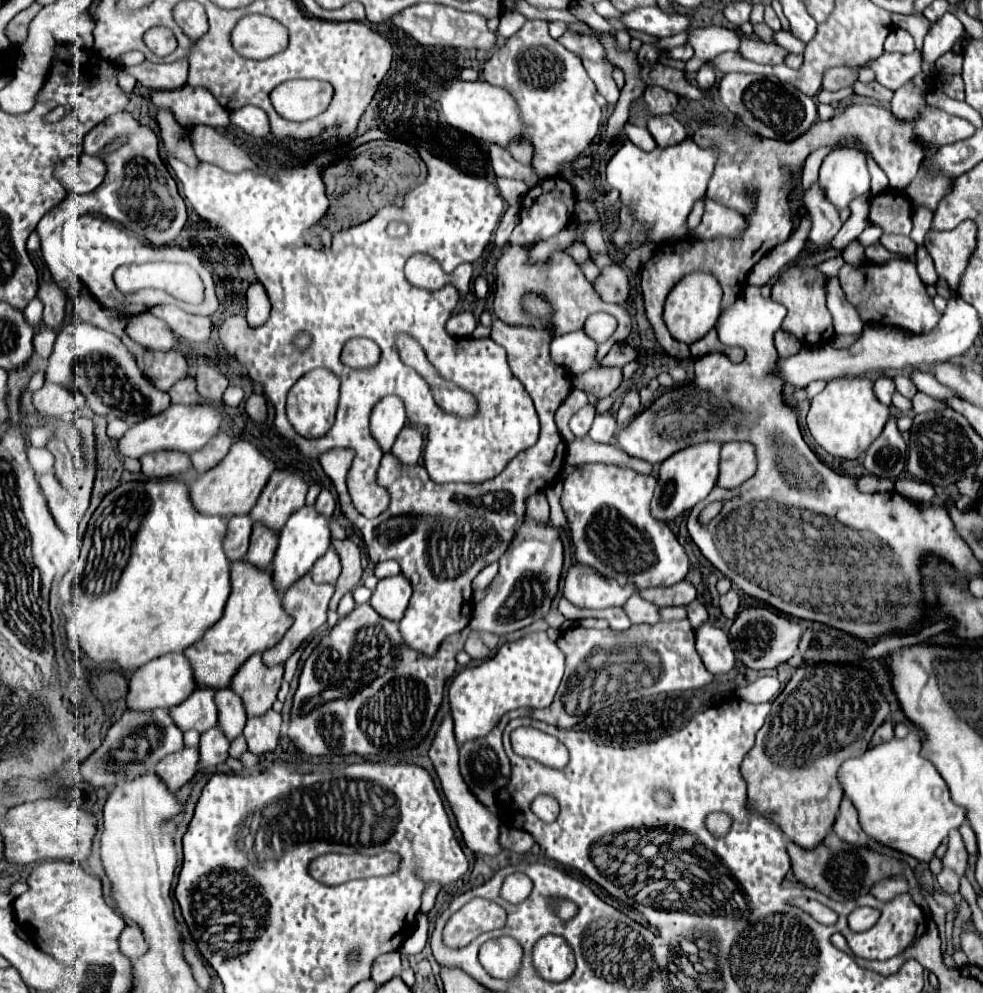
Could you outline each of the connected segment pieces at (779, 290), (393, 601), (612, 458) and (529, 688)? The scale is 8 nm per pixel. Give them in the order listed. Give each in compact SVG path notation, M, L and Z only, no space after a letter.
M789 268L787 272L781 272L777 282L773 284L771 298L787 308L787 316L781 324L781 330L793 334L801 344L819 344L823 338L825 342L829 342L833 336L831 314L825 306L825 284L827 276L817 268Z
M399 574L379 580L369 604L383 618L399 622L409 604L409 598L411 598L411 584L403 574Z
M577 438L567 444L567 454L565 454L565 464L567 466L579 466L585 462L607 462L607 464L619 464L619 466L629 466L641 474L651 474L653 466L645 460L635 460L621 452L613 444L597 444L587 438Z
M545 632L527 634L515 642L505 642L487 662L463 668L449 684L451 716L459 744L487 736L501 716L515 708L547 708L559 688L565 670L565 654Z

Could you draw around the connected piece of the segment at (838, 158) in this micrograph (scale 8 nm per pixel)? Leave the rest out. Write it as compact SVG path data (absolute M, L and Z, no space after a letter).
M857 148L831 150L819 170L819 188L837 208L847 208L851 200L867 194L871 174L863 152Z

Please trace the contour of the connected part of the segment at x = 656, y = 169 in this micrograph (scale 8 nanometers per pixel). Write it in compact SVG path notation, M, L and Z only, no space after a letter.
M691 138L683 144L645 152L633 142L623 140L615 156L607 164L607 184L621 190L621 202L633 206L635 218L649 224L649 240L655 244L681 240L687 234L687 216L695 202L706 194L707 182L713 176L719 148L701 148Z

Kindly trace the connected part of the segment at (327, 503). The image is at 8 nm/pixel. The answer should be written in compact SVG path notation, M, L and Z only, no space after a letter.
M323 488L323 490L321 490L321 494L319 494L317 502L315 502L317 510L319 510L319 512L323 512L325 516L331 516L331 514L333 514L335 504L337 504L337 502L335 502L335 496L333 496L327 488Z

